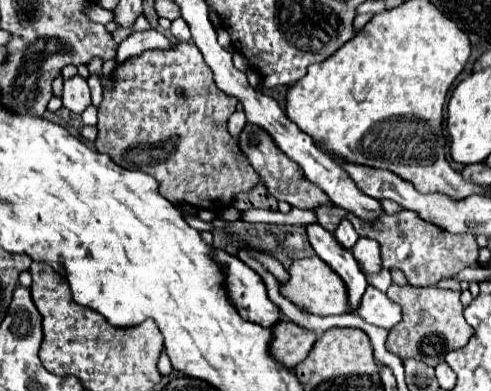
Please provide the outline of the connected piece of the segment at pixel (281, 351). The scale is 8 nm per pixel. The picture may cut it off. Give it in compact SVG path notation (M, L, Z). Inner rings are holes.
M289 319L277 321L271 327L271 331L273 341L269 345L269 353L275 361L285 365L287 369L295 369L295 365L307 357L317 339L313 331L307 331Z

